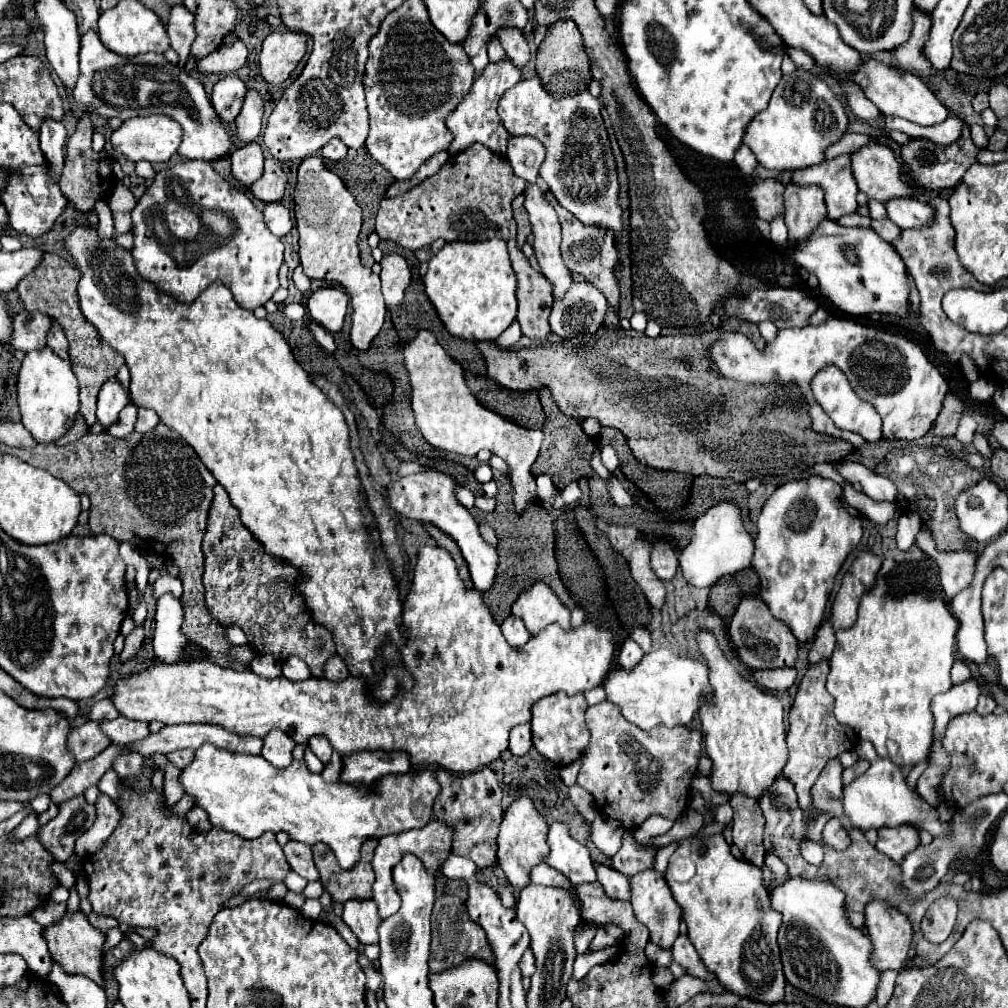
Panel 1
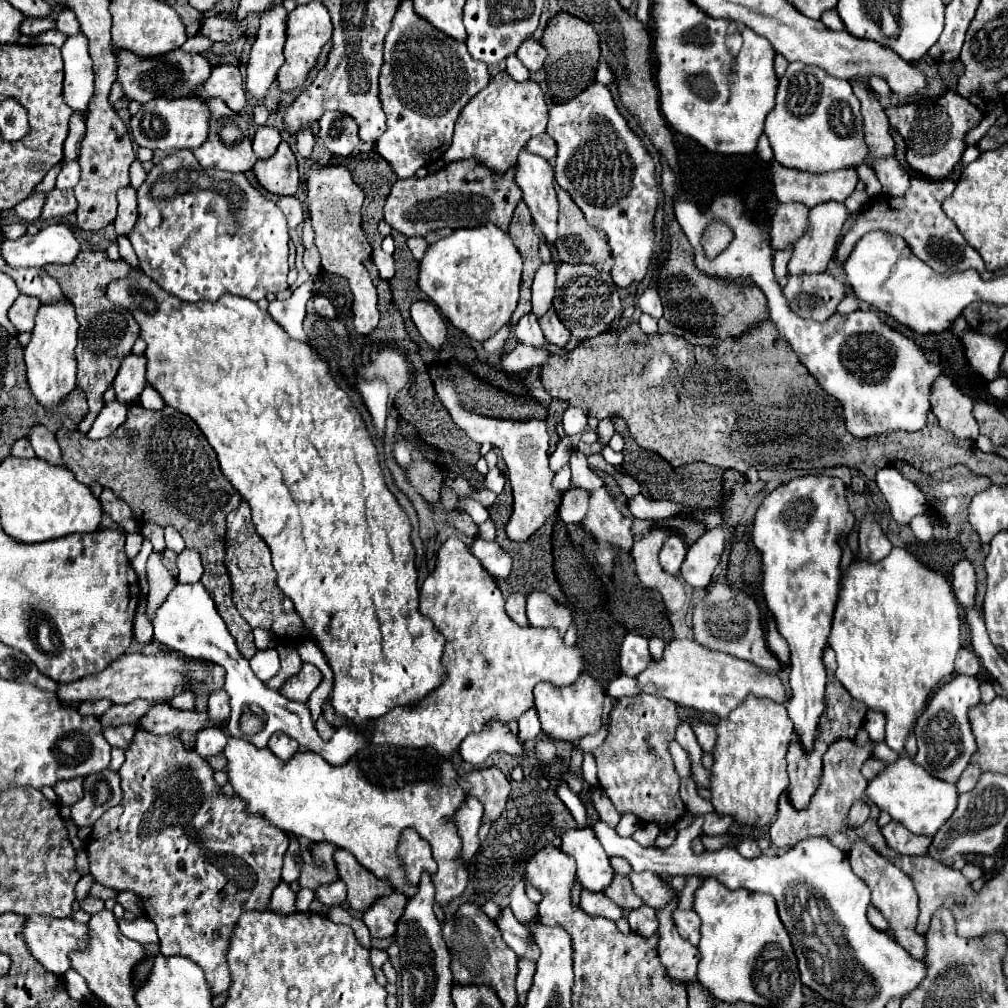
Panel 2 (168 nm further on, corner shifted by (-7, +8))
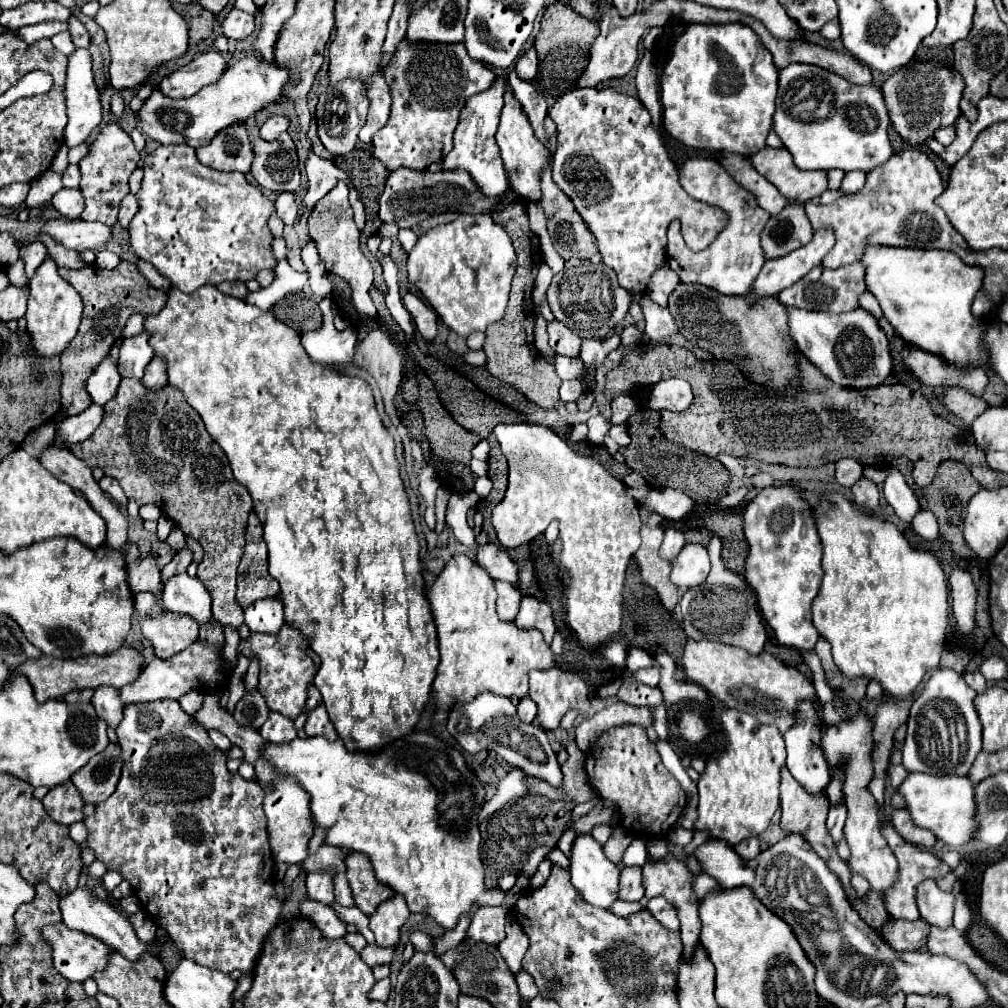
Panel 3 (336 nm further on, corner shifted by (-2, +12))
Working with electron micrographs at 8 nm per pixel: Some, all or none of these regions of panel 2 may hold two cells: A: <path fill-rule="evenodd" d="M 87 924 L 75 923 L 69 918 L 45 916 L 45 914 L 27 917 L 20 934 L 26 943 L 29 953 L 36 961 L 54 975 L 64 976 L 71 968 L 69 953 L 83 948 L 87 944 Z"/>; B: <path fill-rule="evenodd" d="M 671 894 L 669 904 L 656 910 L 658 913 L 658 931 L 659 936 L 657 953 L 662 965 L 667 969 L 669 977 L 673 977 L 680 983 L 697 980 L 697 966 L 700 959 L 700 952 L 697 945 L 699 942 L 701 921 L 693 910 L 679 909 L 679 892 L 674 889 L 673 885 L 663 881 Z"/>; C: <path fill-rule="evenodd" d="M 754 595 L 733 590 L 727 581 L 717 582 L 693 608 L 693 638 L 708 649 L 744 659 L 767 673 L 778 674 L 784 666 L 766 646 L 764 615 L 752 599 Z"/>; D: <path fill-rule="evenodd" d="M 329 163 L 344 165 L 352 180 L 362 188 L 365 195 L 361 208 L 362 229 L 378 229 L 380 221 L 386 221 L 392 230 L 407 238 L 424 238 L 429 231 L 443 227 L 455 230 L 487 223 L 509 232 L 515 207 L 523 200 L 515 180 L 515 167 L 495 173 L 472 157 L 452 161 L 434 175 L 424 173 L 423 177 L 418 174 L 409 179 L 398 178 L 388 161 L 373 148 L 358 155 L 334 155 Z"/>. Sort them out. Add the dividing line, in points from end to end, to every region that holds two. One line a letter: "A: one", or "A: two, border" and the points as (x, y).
A: one
B: two, border (678, 909), (672, 914), (675, 927), (685, 940), (696, 946)
C: one
D: two, border (398, 178), (391, 185), (385, 197), (382, 207), (383, 220)

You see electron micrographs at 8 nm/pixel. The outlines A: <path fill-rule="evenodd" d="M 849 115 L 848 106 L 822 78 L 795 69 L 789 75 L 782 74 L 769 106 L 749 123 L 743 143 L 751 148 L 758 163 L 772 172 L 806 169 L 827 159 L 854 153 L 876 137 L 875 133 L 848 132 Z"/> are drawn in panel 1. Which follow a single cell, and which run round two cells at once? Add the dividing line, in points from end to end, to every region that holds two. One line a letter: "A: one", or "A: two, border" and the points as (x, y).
A: two, border (847, 131), (826, 152), (827, 158)

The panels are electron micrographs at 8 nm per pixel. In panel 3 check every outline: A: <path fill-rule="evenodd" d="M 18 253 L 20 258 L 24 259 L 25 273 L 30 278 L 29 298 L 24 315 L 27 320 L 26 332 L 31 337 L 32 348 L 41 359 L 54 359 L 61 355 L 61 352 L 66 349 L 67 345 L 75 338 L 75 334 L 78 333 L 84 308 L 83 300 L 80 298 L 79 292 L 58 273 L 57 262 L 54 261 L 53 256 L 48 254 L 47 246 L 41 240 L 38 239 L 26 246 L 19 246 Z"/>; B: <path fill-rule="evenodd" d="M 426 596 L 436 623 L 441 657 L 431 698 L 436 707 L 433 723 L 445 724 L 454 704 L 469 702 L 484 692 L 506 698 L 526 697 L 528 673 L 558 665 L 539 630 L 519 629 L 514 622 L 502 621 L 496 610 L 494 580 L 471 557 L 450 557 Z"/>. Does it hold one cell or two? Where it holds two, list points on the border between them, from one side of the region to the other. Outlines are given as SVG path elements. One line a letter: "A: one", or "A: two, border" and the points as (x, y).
A: two, border (48, 254), (37, 266), (29, 277)
B: one

